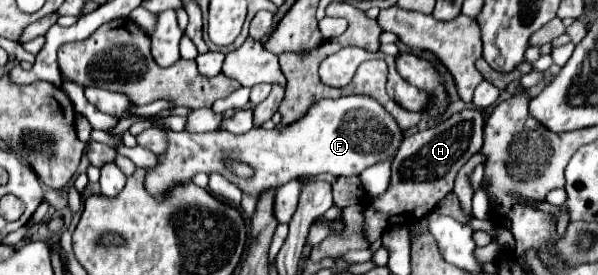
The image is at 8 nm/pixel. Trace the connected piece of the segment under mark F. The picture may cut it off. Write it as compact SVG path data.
M344 95L338 99L318 99L308 111L290 125L266 129L250 129L248 133L234 135L230 131L190 133L186 129L172 131L160 129L166 135L166 151L158 155L158 163L146 169L146 191L164 201L176 185L190 183L196 173L224 173L222 159L234 157L254 167L254 177L244 181L232 177L244 195L260 197L266 191L276 191L296 177L312 177L330 173L334 177L360 175L364 169L396 155L402 139L402 129L396 119L370 95Z

